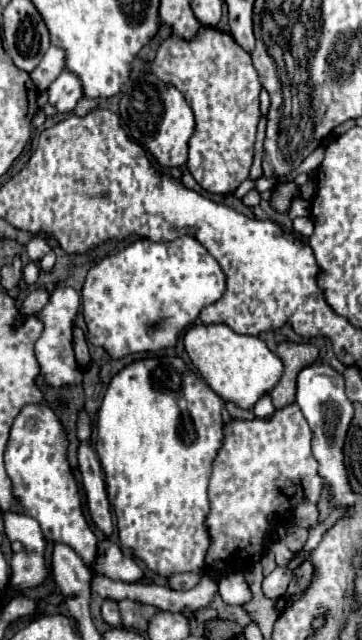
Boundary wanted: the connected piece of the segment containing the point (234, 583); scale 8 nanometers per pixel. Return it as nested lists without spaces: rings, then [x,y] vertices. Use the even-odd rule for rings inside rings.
[[[230,573],[228,577],[224,577],[220,581],[218,593],[220,593],[222,601],[226,601],[228,605],[244,605],[252,597],[248,585],[244,581],[240,581],[240,573]]]

